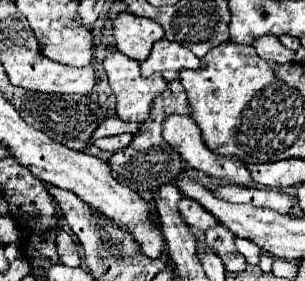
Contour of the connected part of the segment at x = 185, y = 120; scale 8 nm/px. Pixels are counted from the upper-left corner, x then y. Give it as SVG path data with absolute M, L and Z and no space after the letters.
M170 115L164 123L164 129L162 129L162 137L166 139L166 143L180 153L180 157L188 163L188 167L192 169L200 169L212 177L220 177L220 179L228 179L236 185L246 185L250 187L252 185L252 175L248 175L248 167L244 161L240 159L232 159L232 157L220 157L216 155L214 151L210 151L202 139L202 133L200 133L200 127L196 125L196 121L190 117L190 115Z

